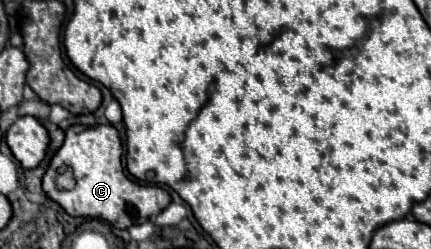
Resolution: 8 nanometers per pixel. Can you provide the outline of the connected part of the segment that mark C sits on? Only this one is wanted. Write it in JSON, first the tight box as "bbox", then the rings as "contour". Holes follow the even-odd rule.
{"bbox":[42,125,168,229],"contour":[[[72,125],[66,129],[62,147],[56,151],[42,179],[42,189],[72,217],[96,217],[112,223],[116,229],[128,229],[130,225],[154,221],[156,215],[168,207],[168,191],[156,185],[140,185],[126,177],[122,167],[122,143],[118,131],[108,125],[82,127]],[[60,167],[70,167],[76,177],[76,187],[70,191],[58,191],[54,177]]]}

